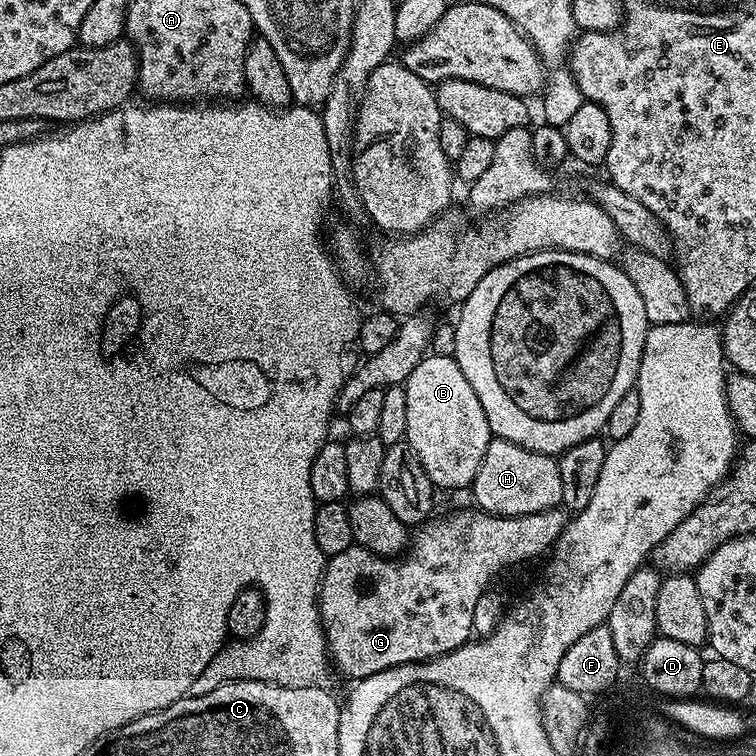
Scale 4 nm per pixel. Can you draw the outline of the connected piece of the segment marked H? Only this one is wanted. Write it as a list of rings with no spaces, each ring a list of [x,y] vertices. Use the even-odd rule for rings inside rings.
[[[495,438],[486,446],[486,458],[470,485],[475,507],[491,516],[538,514],[562,505],[562,474],[557,457],[526,450],[514,442]]]

